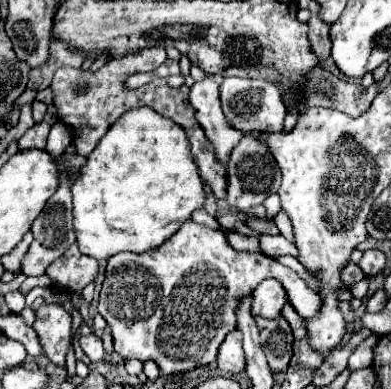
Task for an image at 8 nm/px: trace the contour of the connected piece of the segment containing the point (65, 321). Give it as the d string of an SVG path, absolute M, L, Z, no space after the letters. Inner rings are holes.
M43 303L35 311L33 329L45 349L49 361L57 367L67 367L67 351L73 349L73 319L59 303Z

